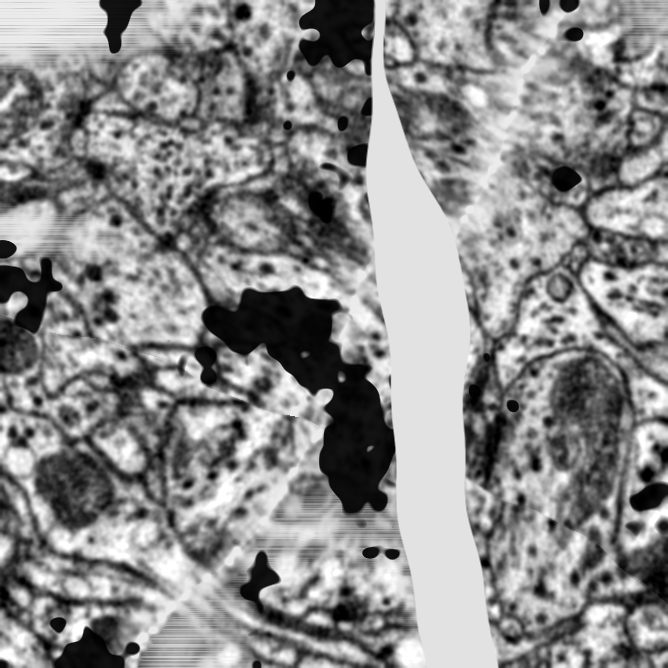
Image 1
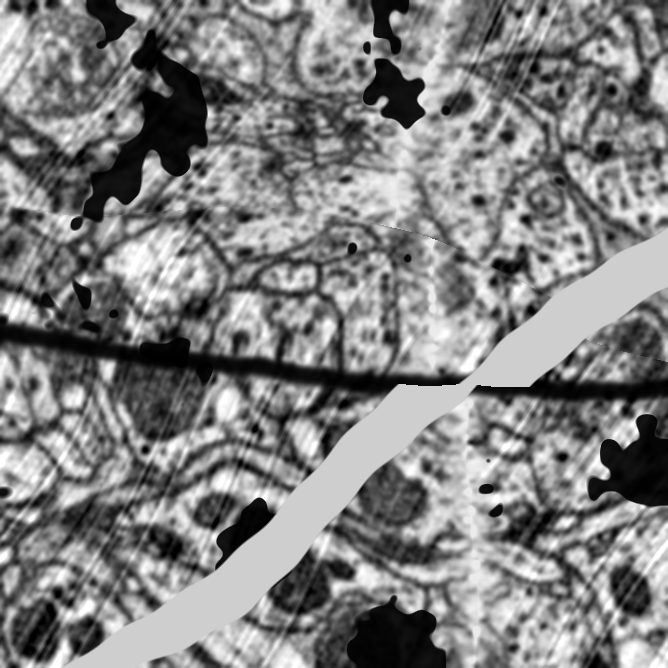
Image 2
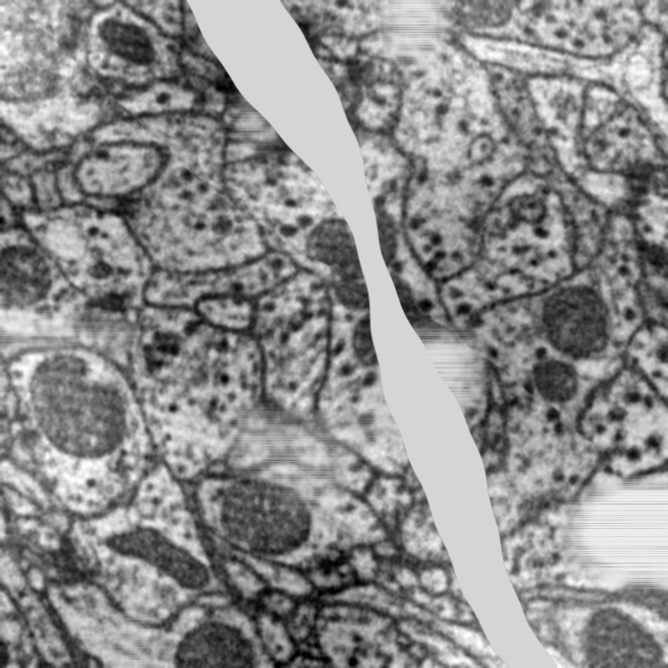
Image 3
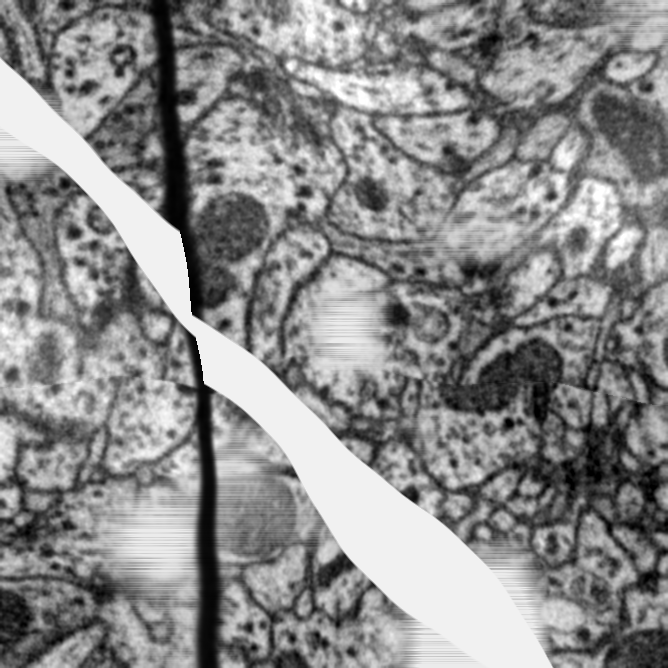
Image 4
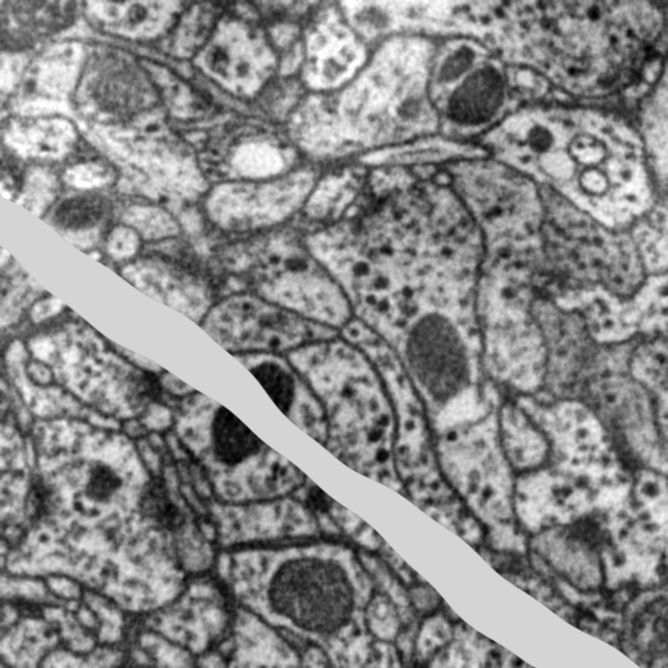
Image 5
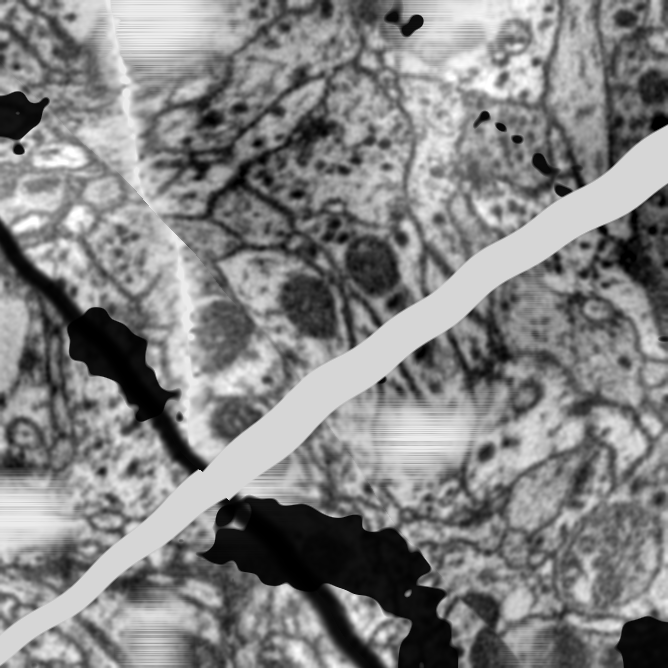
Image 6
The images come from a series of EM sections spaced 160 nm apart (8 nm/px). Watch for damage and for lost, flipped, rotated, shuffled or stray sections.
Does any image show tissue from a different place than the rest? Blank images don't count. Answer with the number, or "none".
none

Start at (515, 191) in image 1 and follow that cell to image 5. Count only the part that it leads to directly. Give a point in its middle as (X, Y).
(507, 204)

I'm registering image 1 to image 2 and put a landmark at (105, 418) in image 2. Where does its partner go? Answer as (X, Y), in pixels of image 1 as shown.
(6, 501)

